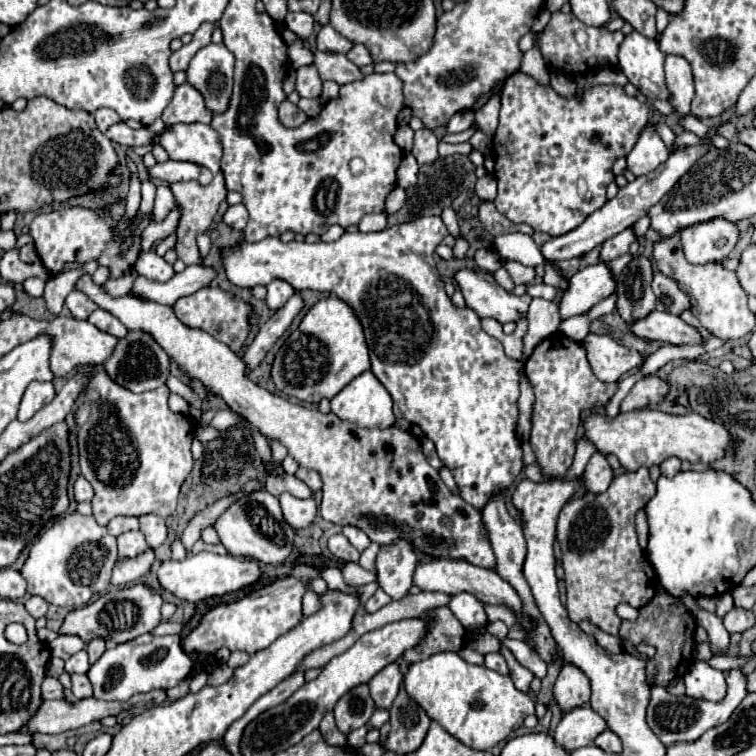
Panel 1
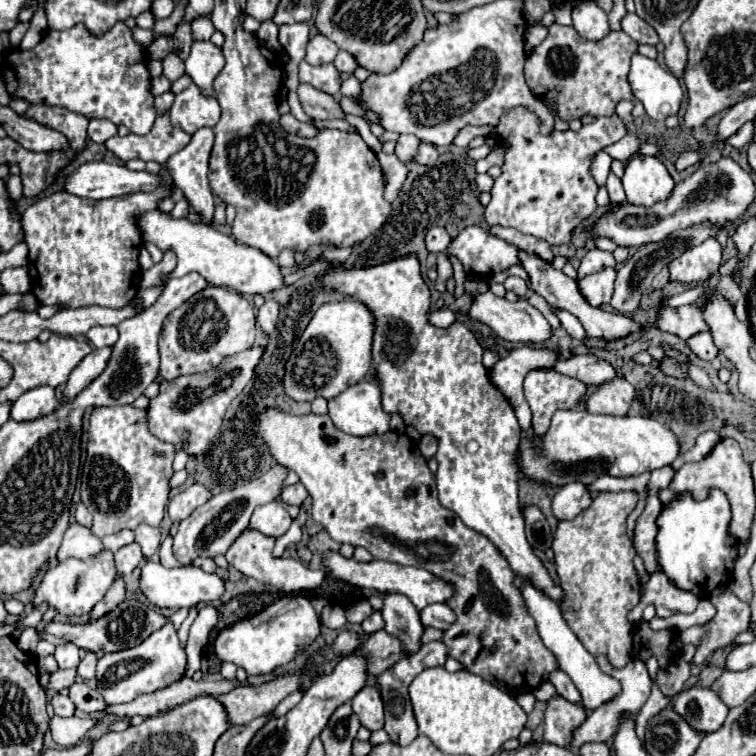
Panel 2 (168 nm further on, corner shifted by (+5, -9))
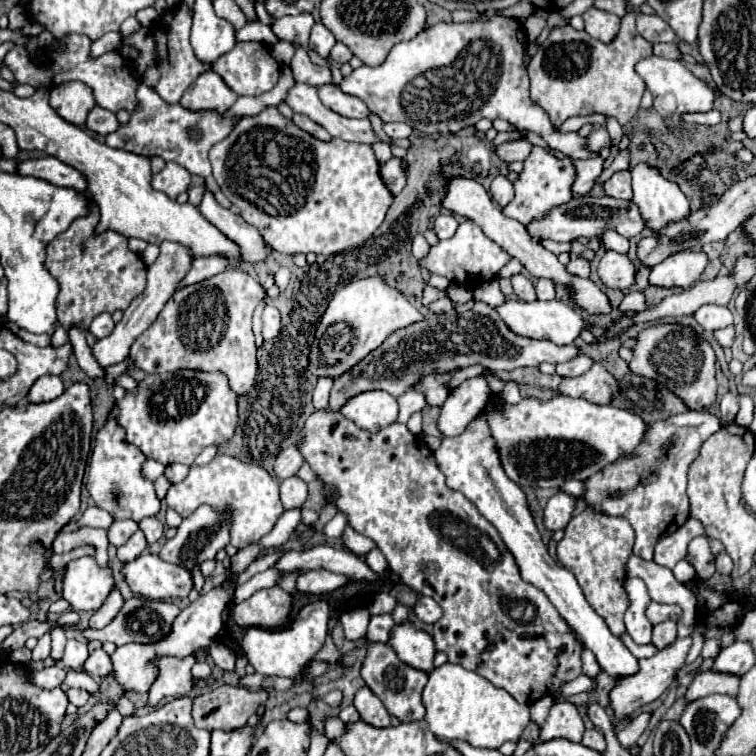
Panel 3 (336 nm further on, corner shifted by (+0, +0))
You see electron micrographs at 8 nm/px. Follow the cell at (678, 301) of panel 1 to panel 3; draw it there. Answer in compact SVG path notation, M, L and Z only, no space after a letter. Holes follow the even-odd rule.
M717 304L701 306L695 312L695 318L705 330L719 330L719 328L727 328L733 324L733 314L729 312L729 308L717 306Z

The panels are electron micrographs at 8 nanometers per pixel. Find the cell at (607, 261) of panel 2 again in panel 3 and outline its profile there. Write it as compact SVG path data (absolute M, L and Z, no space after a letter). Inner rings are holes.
M577 258L577 262L569 262L565 268L573 276L579 276L579 278L587 278L589 276L589 262L583 260L583 258Z

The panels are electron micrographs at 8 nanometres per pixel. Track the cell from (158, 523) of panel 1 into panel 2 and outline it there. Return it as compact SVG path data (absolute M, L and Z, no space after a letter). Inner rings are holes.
M142 523L142 525L136 527L134 533L136 533L136 543L142 547L144 557L150 559L150 557L158 551L158 547L160 547L160 541L162 541L162 537L160 537L160 529Z

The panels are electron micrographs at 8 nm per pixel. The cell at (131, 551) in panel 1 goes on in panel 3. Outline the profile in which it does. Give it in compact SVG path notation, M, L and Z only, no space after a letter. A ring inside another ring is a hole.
M137 530L137 532L129 538L129 542L127 542L125 546L117 548L117 558L119 558L121 562L129 562L129 560L137 558L145 548L147 548L145 536L143 536L143 532L141 532L141 530Z

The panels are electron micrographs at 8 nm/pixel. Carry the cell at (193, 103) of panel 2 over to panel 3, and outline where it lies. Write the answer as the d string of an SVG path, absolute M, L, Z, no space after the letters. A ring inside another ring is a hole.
M209 70L201 74L181 98L181 106L189 110L229 110L239 96L225 84L225 80Z

